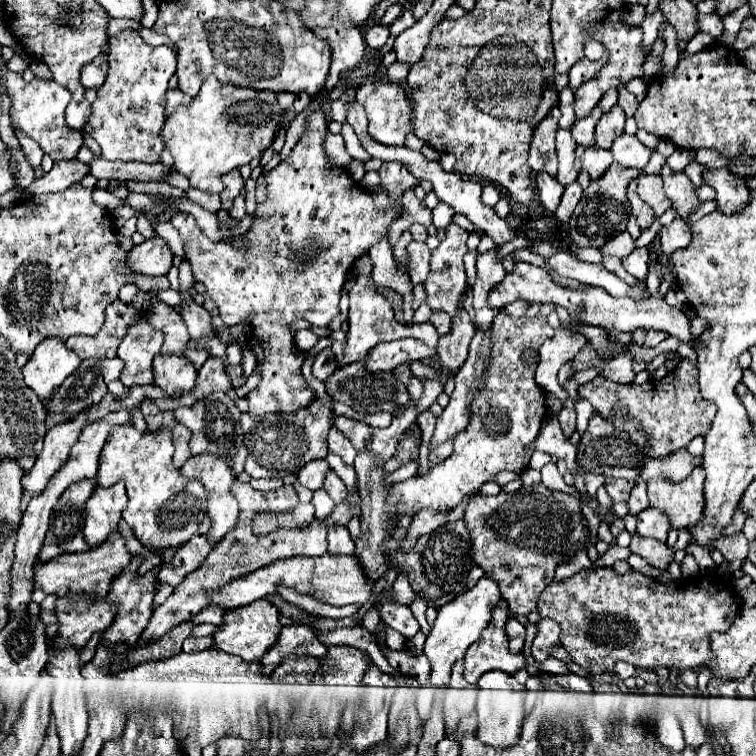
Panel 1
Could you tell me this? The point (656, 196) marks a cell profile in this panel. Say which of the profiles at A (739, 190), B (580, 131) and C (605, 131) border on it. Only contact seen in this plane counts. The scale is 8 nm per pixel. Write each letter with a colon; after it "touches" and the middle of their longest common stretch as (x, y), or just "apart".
A: apart
B: apart
C: apart

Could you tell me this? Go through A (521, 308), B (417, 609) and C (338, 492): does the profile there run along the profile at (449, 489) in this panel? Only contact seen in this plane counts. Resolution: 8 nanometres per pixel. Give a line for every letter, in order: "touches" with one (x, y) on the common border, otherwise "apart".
A: touches (511, 314)
B: apart
C: apart

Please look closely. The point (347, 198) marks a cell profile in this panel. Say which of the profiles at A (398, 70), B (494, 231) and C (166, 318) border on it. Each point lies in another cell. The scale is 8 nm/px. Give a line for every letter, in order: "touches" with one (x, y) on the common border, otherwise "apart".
A: apart
B: touches (404, 166)
C: apart

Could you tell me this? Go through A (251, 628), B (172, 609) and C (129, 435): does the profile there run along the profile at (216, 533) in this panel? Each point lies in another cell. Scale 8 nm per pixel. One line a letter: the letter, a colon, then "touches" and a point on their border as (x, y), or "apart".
A: apart
B: touches (237, 514)
C: touches (201, 485)

